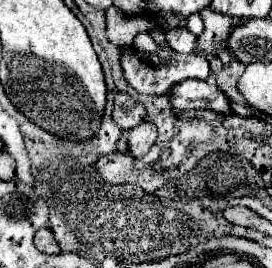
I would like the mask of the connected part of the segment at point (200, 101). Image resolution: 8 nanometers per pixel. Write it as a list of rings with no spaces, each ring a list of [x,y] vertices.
[[[202,79],[180,81],[170,89],[168,95],[172,107],[176,109],[210,109],[216,113],[230,113],[228,97],[216,87]]]

